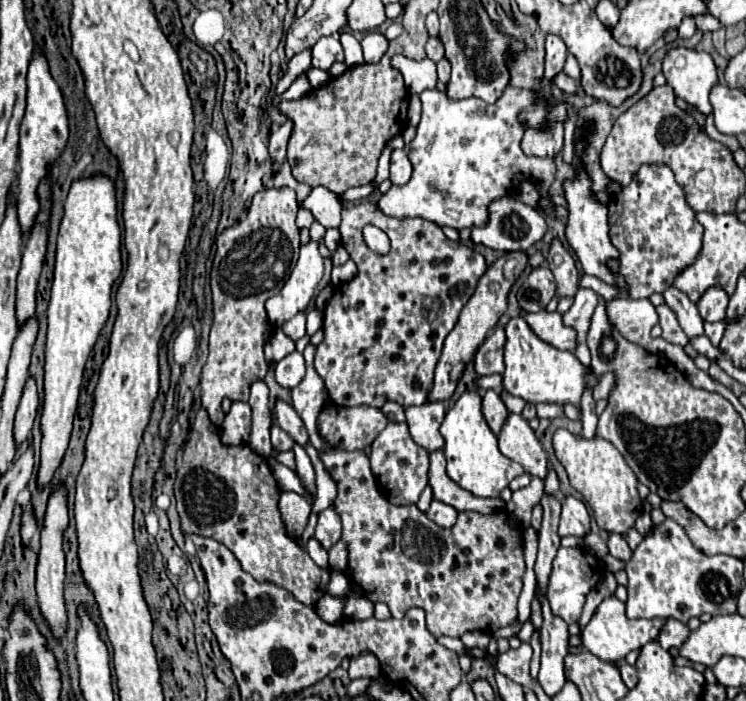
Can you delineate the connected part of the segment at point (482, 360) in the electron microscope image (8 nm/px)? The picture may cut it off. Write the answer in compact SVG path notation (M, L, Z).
M496 328L484 340L484 344L478 348L478 352L474 356L474 370L478 376L502 374L504 372L502 346L504 346L504 328Z

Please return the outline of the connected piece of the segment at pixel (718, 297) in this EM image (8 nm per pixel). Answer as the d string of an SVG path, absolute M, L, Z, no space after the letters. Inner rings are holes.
M708 288L698 302L698 312L706 322L720 322L726 316L728 296L720 288Z

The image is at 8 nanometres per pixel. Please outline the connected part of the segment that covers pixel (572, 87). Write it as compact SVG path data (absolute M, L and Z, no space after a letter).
M560 72L558 76L554 76L554 80L552 80L562 92L566 92L566 94L574 94L576 92L576 82L570 78L570 76L566 76L564 72Z

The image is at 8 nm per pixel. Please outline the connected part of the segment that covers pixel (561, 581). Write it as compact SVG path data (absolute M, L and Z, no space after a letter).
M560 548L554 558L548 592L546 592L552 614L564 618L568 624L576 622L582 614L582 606L584 606L588 592L596 586L596 570L598 570L598 558L594 554L582 548Z

